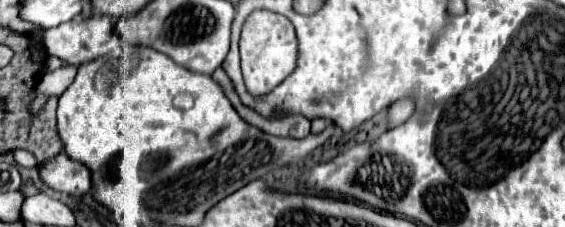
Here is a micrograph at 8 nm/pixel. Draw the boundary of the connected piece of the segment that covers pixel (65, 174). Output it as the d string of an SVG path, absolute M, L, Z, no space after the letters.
M59 153L57 157L51 157L45 165L41 165L39 177L49 189L75 195L75 197L91 189L89 169L83 163L77 163L63 153Z

